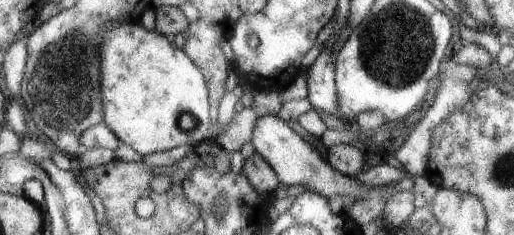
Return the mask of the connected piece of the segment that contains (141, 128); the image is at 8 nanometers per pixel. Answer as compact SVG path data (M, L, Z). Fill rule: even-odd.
M115 22L103 27L102 63L103 122L117 134L118 139L139 154L158 153L180 145L192 147L217 135L219 127L211 120L210 88L203 71L184 49L178 49L172 37L150 31L140 23Z

